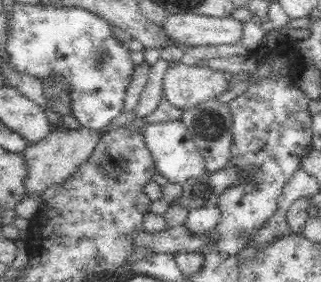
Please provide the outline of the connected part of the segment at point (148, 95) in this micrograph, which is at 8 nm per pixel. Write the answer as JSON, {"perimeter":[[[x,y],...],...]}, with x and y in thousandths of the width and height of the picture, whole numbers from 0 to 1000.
{"perimeter":[[[502,202],[461,238],[458,280],[433,365],[411,397],[421,422],[452,418],[461,404],[480,397],[502,365],[511,344],[505,266],[511,266],[520,238],[523,220]]]}

